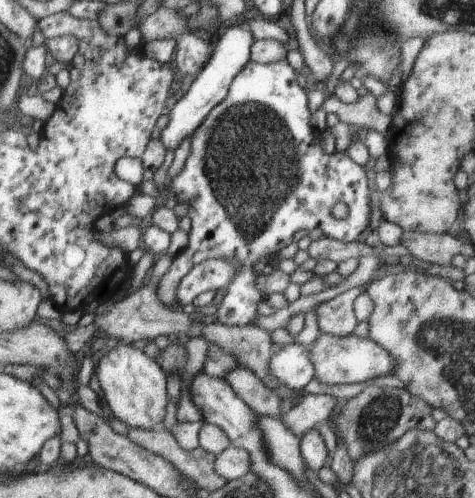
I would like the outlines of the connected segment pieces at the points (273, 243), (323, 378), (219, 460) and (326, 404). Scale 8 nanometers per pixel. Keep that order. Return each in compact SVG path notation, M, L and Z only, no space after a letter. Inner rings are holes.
M286 57L279 59L275 62L267 64L258 63L251 60L250 64L245 66L237 76L235 80L231 82L229 86L229 92L227 92L227 98L217 104L211 114L207 117L207 120L201 124L197 130L195 130L194 136L191 138L190 154L184 162L184 167L181 172L170 182L170 191L176 197L178 203L188 204L188 216L192 222L192 228L190 230L190 239L187 248L172 262L170 269L166 272L166 275L161 279L158 286L158 295L161 302L164 302L168 307L172 309L181 310L181 304L178 299L178 290L182 284L183 278L187 276L195 267L202 264L207 260L219 259L220 257L228 257L229 259L236 259L242 269L238 270L238 273L233 277L230 285L227 286L225 293L220 295L218 306L216 310L217 321L227 323L228 325L245 326L253 325L255 315L257 314L257 308L263 300L267 299L267 295L260 289L256 282L259 276L256 271L256 262L264 258L272 258L277 252L281 252L285 246L289 246L293 242L293 236L299 232L299 230L317 230L320 228L325 236L331 237L343 242L351 242L360 239L362 235L367 231L367 224L369 224L369 190L367 189L367 178L365 177L364 167L360 167L355 164L347 154L335 152L332 155L326 153L326 149L321 142L320 133L311 126L311 113L310 100L308 99L307 89L305 88L299 70L293 68L289 64L289 60ZM339 202L345 204L347 207L347 216L342 220L337 220L333 216L333 208L339 204Z
M321 334L311 347L312 361L316 368L316 378L323 384L355 384L387 376L394 372L394 358L375 341L357 338L354 334L339 337Z
M231 444L215 459L216 470L228 481L243 478L252 470L251 453L235 444Z
M308 393L300 404L291 408L282 419L298 437L304 437L319 422L328 421L338 404L337 397L331 394Z

